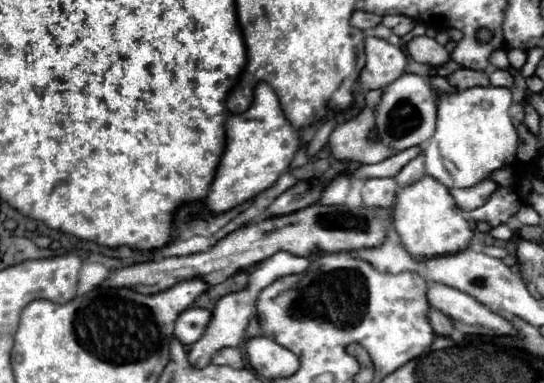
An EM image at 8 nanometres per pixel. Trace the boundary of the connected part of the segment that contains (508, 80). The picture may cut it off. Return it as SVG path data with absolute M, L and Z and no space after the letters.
M492 69L492 71L490 71L490 83L492 83L494 87L512 87L514 79L512 79L512 75L510 75L508 71L504 71L504 69Z

